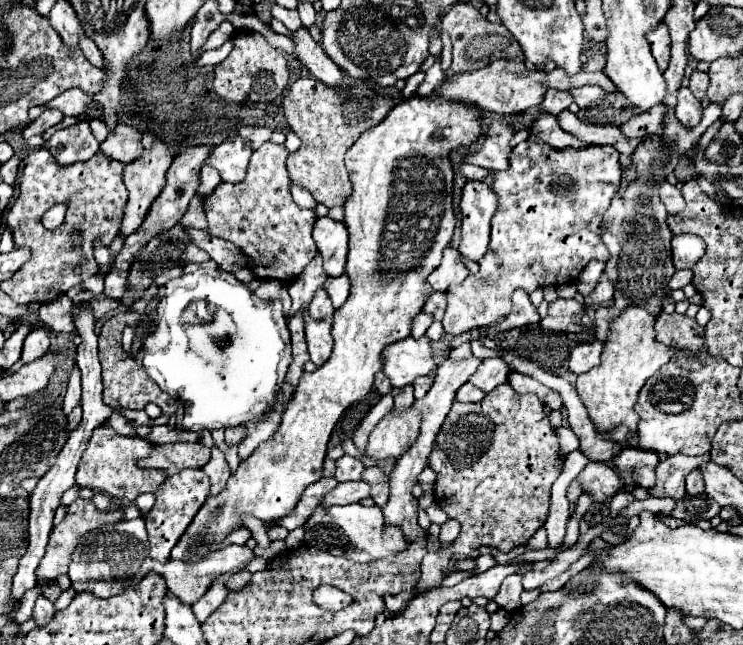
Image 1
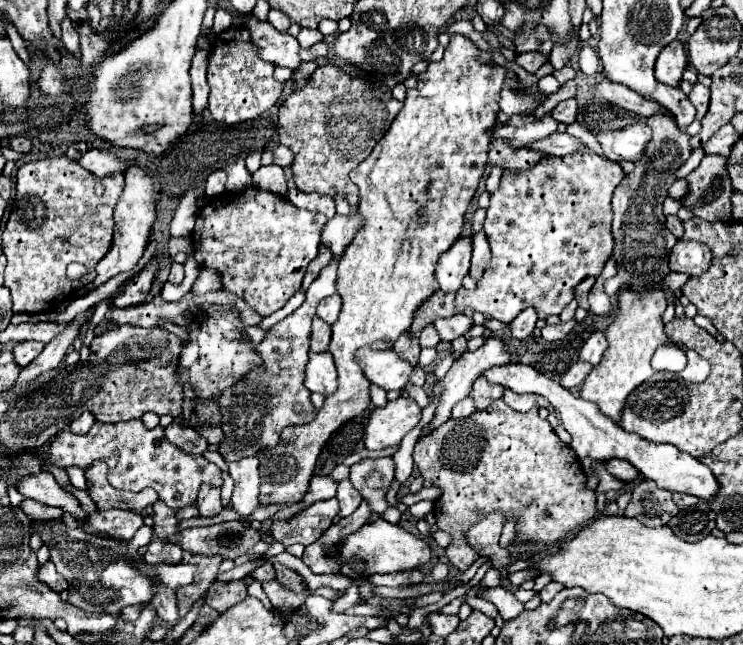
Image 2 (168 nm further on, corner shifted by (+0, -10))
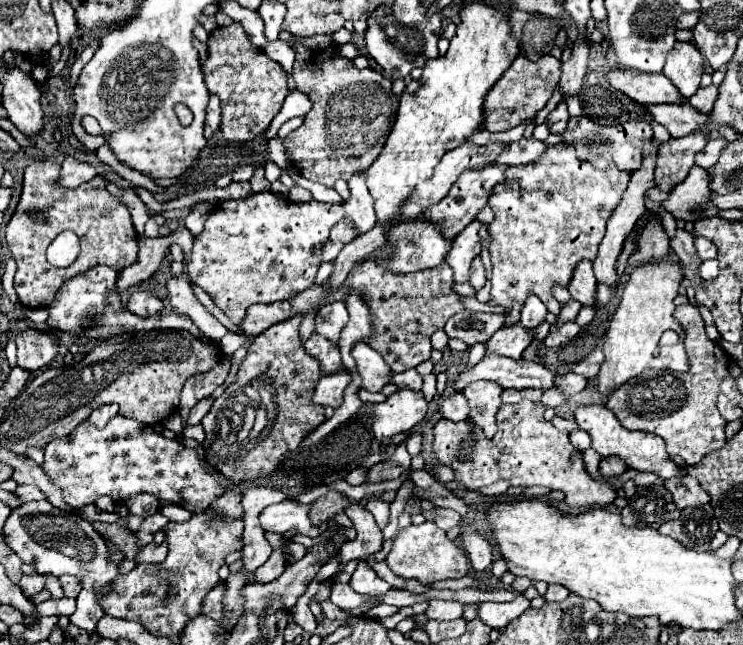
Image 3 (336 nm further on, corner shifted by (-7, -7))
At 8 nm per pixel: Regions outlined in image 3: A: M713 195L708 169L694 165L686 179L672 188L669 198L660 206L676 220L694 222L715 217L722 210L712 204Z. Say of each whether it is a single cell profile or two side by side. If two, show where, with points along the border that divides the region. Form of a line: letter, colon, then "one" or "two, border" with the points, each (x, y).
A: one

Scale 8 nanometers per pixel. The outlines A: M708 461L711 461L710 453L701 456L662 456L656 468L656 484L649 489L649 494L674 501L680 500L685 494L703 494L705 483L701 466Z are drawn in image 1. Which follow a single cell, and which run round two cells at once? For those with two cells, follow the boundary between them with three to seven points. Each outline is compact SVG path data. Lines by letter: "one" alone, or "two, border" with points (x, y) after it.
A: two, border (700, 467), (695, 467), (684, 478), (686, 493)

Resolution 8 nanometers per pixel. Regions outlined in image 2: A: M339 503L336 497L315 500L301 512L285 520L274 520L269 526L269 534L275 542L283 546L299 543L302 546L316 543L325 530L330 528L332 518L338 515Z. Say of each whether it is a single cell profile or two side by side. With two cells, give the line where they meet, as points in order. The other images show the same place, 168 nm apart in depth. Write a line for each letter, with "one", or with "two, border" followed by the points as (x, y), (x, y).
A: one

